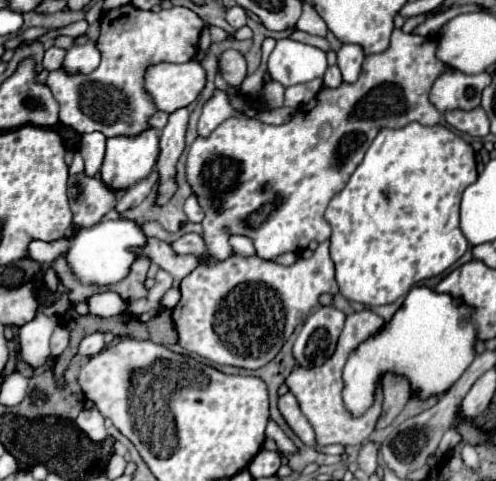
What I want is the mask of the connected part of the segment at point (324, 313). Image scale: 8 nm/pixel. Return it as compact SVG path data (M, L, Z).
M320 306L310 314L292 346L296 366L322 366L334 354L336 340L344 328L344 318L346 316L334 306Z

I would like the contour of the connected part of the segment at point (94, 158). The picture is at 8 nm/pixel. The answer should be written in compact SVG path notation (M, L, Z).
M92 132L92 134L84 134L80 140L80 154L84 158L86 164L86 174L94 176L104 160L104 144L106 144L106 136L100 132Z

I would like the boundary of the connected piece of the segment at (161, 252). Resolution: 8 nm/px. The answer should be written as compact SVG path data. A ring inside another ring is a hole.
M396 28L396 30L392 32L390 48L384 50L384 52L380 52L380 54L372 54L372 56L368 56L368 58L364 60L358 82L354 82L354 84L340 84L338 88L322 88L308 104L304 104L304 106L298 110L300 120L296 118L298 114L294 114L294 116L290 118L290 122L284 122L284 124L280 124L280 126L272 126L272 124L264 124L264 122L260 122L260 120L256 120L256 118L228 118L228 120L224 120L208 138L196 138L196 140L192 142L190 150L188 150L188 158L186 158L186 182L190 184L194 196L198 198L198 204L200 204L200 208L204 210L204 214L208 214L208 210L214 210L214 220L204 220L204 222L202 222L202 224L204 224L204 226L202 226L202 228L204 228L204 234L202 234L202 236L204 236L204 242L206 242L206 254L204 254L202 258L198 258L198 256L178 256L178 254L174 254L172 248L168 248L166 242L162 242L162 240L158 240L158 238L148 238L148 244L146 244L144 248L136 250L136 252L138 252L140 256L150 258L152 262L156 262L156 264L158 264L160 268L164 268L166 272L170 272L172 278L174 278L174 286L178 286L196 266L200 266L200 264L204 264L204 262L208 262L208 260L218 260L218 262L222 262L222 260L228 260L230 256L234 256L232 246L228 244L228 240L230 240L232 234L244 234L244 236L252 238L256 256L262 258L262 260L274 260L274 258L278 258L280 254L286 254L286 252L302 252L302 250L306 250L308 242L312 242L312 240L316 240L316 242L328 240L328 238L330 238L330 226L328 226L328 222L324 220L324 210L326 210L328 202L346 186L348 178L352 176L352 172L356 170L356 166L362 162L364 152L368 150L368 146L372 144L372 140L376 138L376 134L380 132L380 128L384 128L384 126L406 126L406 124L410 124L410 122L420 122L420 124L424 124L424 126L434 126L434 124L438 124L438 122L442 120L442 114L430 104L428 94L430 94L430 88L432 88L432 82L442 74L442 70L452 72L454 68L448 66L446 62L440 62L440 60L436 58L436 50L438 50L438 38L436 38L436 36L406 34L406 32L402 32L402 30ZM324 126L330 126L330 138L322 138L322 128L324 128Z

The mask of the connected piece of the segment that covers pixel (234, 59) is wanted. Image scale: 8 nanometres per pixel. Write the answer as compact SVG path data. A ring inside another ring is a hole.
M226 50L222 56L218 56L218 70L230 86L238 88L246 78L246 60L240 52Z

